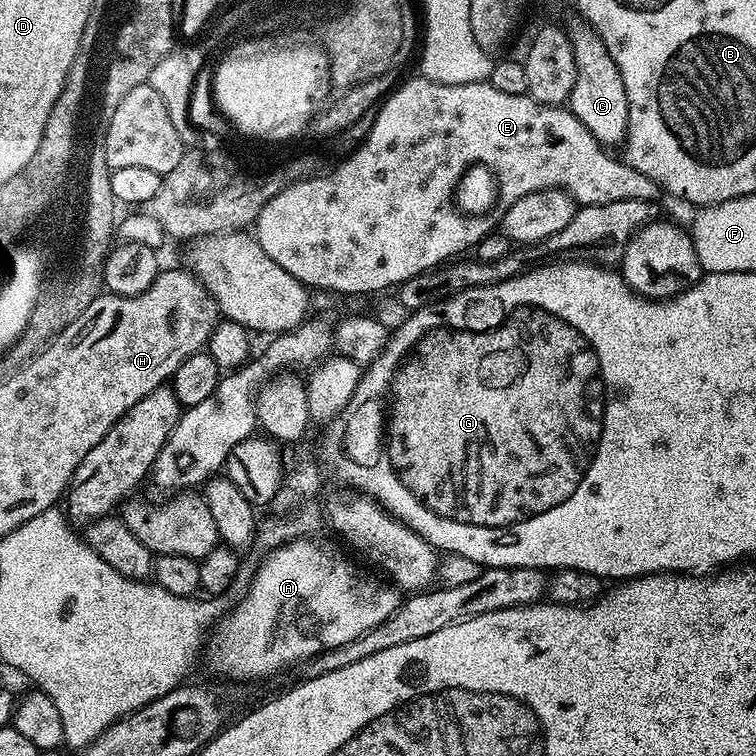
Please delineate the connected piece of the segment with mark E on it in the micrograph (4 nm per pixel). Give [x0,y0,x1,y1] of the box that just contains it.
[254,78,658,296]

